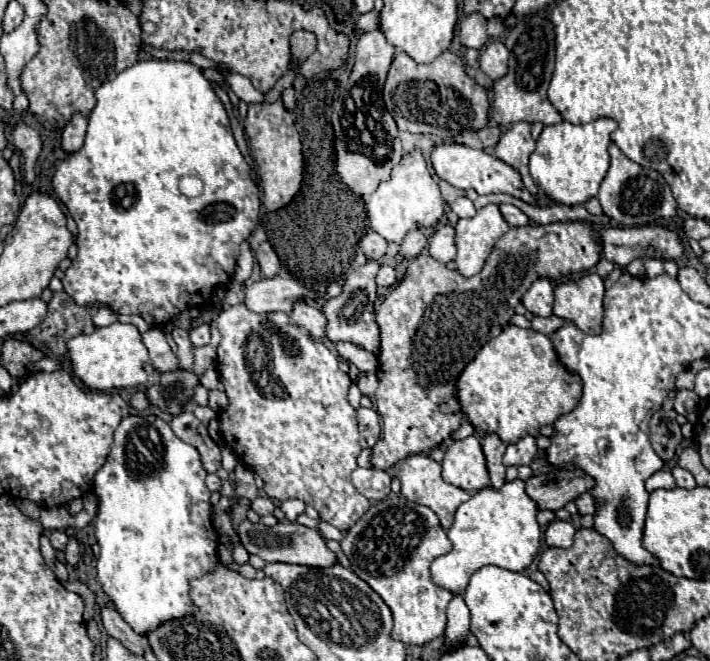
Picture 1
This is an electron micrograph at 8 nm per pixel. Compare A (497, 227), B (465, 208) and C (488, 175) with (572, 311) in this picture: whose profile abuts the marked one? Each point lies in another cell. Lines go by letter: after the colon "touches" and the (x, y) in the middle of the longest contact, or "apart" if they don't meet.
A: apart
B: apart
C: apart

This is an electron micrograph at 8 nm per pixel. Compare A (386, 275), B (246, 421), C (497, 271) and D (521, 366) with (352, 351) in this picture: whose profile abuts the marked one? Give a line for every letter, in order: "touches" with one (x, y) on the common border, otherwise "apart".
A: apart
B: touches (335, 353)
C: touches (378, 362)
D: apart

